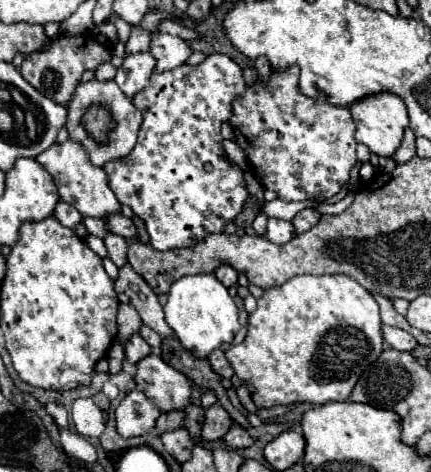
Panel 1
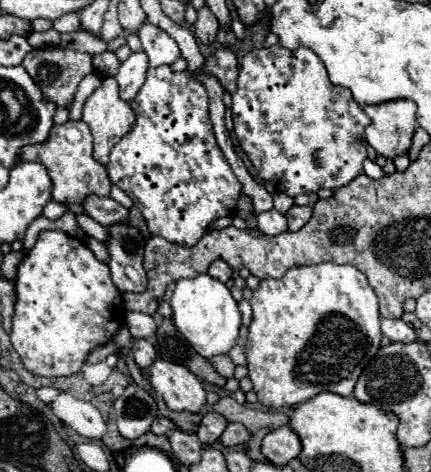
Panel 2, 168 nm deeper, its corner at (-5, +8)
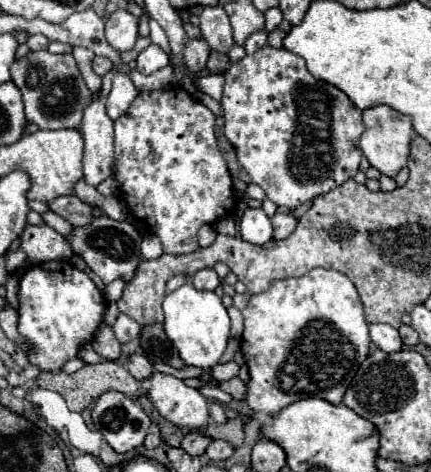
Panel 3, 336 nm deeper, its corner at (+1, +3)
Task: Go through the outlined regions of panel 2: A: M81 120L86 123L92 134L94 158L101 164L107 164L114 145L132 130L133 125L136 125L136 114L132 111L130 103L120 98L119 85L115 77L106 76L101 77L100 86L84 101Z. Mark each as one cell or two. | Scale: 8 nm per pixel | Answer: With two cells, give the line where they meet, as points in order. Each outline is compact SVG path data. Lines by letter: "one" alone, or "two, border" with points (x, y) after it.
A: one

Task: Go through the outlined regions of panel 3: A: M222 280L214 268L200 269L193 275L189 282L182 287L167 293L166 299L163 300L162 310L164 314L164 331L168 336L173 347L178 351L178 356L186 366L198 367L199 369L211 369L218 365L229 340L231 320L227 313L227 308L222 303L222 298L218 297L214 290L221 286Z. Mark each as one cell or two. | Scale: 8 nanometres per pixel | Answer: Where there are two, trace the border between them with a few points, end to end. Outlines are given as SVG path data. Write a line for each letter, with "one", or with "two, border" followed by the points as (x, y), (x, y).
A: two, border (190, 281), (195, 288), (213, 291)

